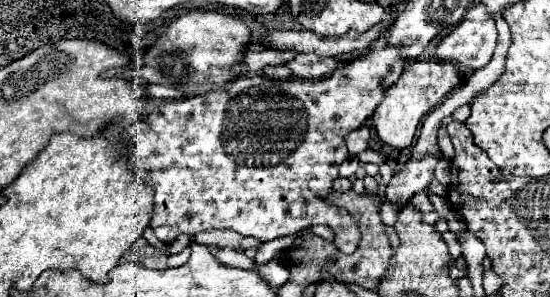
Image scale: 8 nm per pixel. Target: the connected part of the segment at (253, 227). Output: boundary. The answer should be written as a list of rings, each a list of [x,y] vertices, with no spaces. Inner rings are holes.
[[[384,46],[376,52],[356,58],[344,66],[338,66],[338,70],[334,70],[334,74],[324,80],[284,80],[284,82],[280,82],[280,80],[272,80],[266,76],[242,76],[242,78],[236,78],[236,82],[232,84],[232,88],[228,92],[216,90],[216,92],[208,92],[204,96],[184,98],[184,100],[176,100],[176,102],[162,100],[146,116],[146,122],[150,128],[146,132],[138,132],[134,136],[134,140],[129,141],[128,146],[130,160],[134,162],[132,172],[136,174],[136,178],[140,182],[146,182],[154,188],[154,208],[152,208],[150,226],[152,226],[154,234],[158,236],[158,240],[164,244],[172,244],[172,242],[176,242],[176,238],[180,234],[194,236],[204,230],[234,230],[242,236],[256,236],[262,242],[270,242],[270,240],[276,240],[276,238],[282,238],[288,234],[296,234],[296,232],[300,232],[308,226],[314,226],[314,224],[326,224],[334,230],[334,234],[340,232],[340,244],[336,244],[336,246],[340,246],[344,254],[352,254],[360,244],[360,228],[346,210],[342,212],[338,206],[330,204],[326,200],[326,196],[332,192],[332,184],[338,178],[340,164],[348,158],[348,150],[346,150],[346,142],[344,142],[346,134],[360,128],[372,116],[378,102],[382,102],[386,88],[390,88],[400,78],[402,70],[404,70],[404,66],[402,66],[402,60],[398,58],[398,50],[394,50],[394,46]]]

